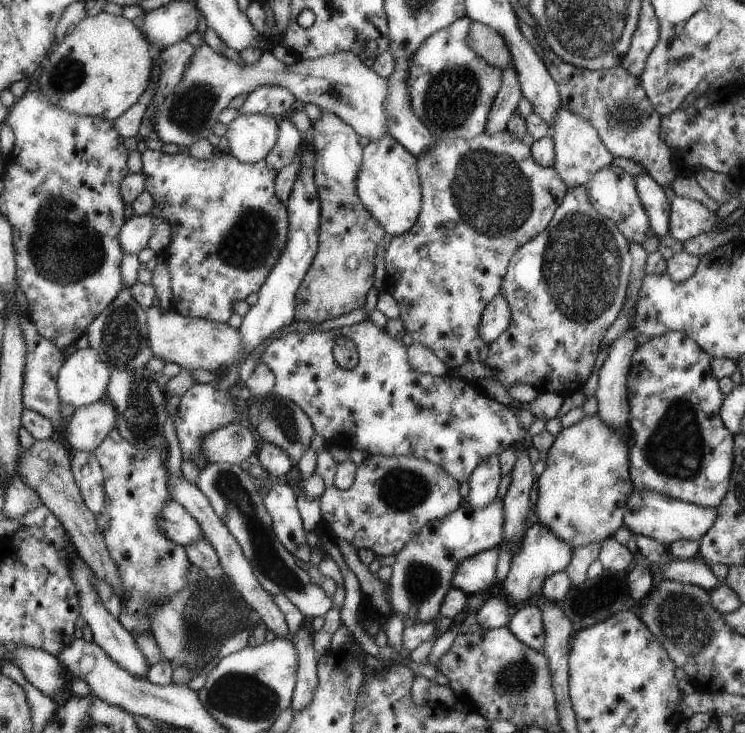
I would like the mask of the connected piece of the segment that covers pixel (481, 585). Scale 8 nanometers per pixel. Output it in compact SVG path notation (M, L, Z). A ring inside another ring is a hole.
M490 548L464 558L453 571L451 586L460 588L466 595L493 591L497 557L498 548Z

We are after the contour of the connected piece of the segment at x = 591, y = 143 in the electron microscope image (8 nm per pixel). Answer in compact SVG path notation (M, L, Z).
M561 105L549 126L551 140L554 142L552 167L556 169L557 176L560 176L567 190L574 186L584 185L597 171L610 164L612 154L599 140L597 130L587 119Z

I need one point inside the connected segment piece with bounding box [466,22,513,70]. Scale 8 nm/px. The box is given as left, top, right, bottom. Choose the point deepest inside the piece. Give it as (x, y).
(487, 42)

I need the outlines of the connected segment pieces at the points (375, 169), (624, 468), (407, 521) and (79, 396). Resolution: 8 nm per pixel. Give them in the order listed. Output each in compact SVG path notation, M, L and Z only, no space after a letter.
M391 135L369 141L364 148L360 174L356 178L356 192L364 207L391 236L403 235L420 214L422 194L417 158Z
M596 413L593 416L585 416L577 424L560 430L547 450L544 470L536 479L537 491L531 510L535 513L537 522L545 525L546 529L572 548L611 537L623 524L628 496L634 489L630 479L628 442L629 440L625 438L621 439Z
M327 448L316 454L316 465L314 472L324 482L324 491L318 498L320 504L320 515L327 522L331 536L335 541L346 540L356 550L368 548L377 557L396 555L408 540L413 539L425 523L437 519L443 519L449 515L451 510L456 510L461 504L459 492L457 492L457 480L449 476L441 465L433 464L430 460L421 460L421 457L411 455L365 455L362 462L356 466L354 480L346 490L339 490L333 485L333 475L336 462L327 452Z
M93 347L75 349L64 359L55 379L61 404L76 409L99 400L110 374Z

